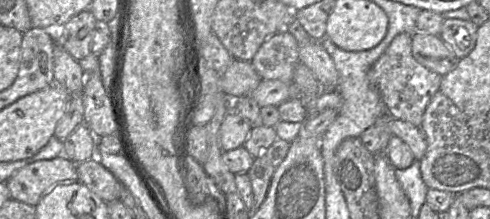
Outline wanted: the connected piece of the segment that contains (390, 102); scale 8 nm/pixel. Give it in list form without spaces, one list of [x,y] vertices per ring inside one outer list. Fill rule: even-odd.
[[[398,34],[368,72],[371,85],[378,91],[387,113],[396,119],[420,127],[425,110],[440,88],[442,76],[428,70],[412,55],[412,35]]]

